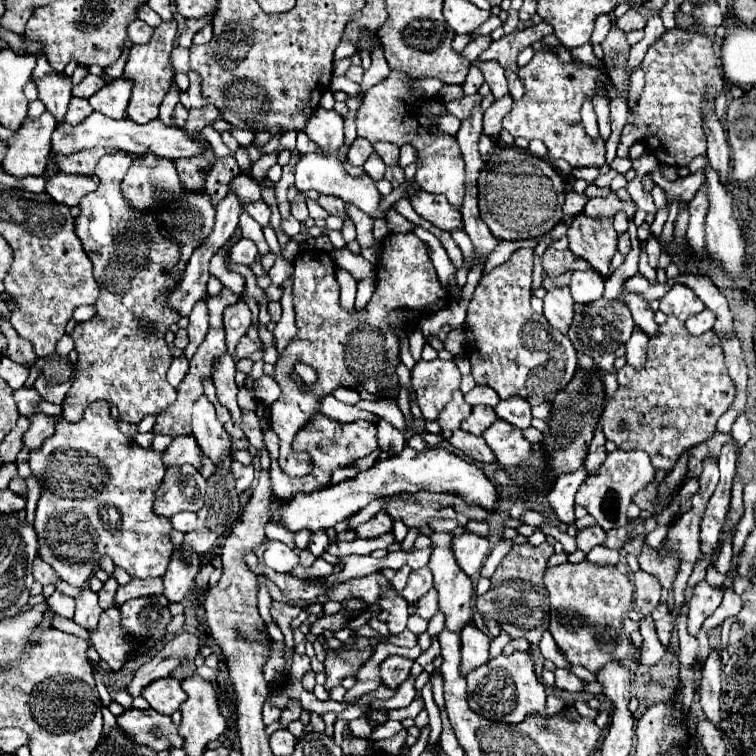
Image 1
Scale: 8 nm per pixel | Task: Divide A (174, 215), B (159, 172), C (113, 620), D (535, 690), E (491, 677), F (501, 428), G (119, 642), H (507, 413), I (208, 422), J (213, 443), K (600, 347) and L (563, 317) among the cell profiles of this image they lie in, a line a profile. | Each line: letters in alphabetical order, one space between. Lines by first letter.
A B
C G
D E
F
H
I J
K
L

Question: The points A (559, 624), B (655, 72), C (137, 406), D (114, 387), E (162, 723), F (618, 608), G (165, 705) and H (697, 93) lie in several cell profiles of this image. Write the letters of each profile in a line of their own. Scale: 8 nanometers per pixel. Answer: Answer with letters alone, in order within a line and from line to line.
A F
B H
C D
E
G

